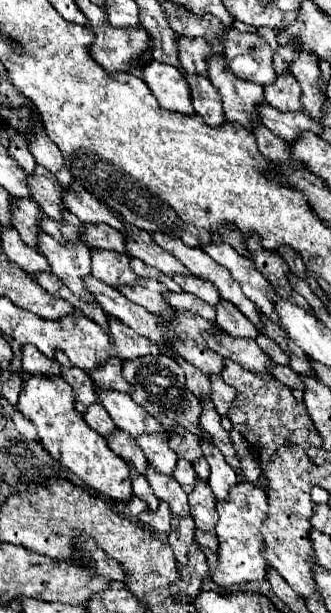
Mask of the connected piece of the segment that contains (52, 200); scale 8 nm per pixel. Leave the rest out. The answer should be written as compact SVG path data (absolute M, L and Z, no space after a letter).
M36 165L34 173L26 177L26 183L30 185L30 193L34 201L42 207L42 211L52 219L60 219L60 209L64 207L60 205L60 191L64 187L56 183L54 175L48 169Z

